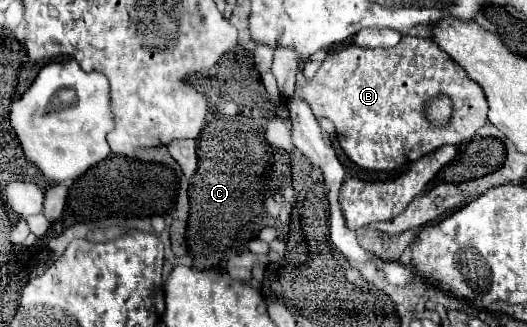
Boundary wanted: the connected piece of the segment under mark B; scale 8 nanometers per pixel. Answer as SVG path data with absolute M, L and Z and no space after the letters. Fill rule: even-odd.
M405 35L391 49L363 49L357 45L349 45L337 53L329 53L311 79L301 81L299 75L293 97L303 99L311 107L315 117L325 117L333 121L337 127L339 145L347 153L347 157L359 167L371 171L399 169L401 165L411 163L441 145L459 145L470 141L477 129L487 123L487 99L483 95L483 89L475 81L471 81L463 67L459 67L431 39L419 39L409 35ZM439 93L449 95L455 107L453 119L445 129L435 129L423 119L423 103Z

